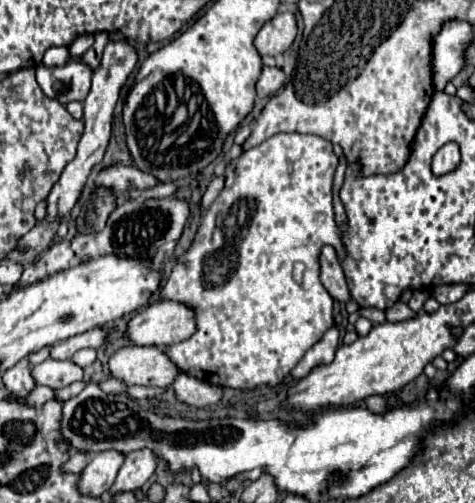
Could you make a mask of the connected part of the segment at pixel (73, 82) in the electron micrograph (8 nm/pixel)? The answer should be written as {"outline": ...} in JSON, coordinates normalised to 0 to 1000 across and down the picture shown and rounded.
{"outline":[[[143,123],[139,131],[105,135],[84,127],[76,135],[76,159],[101,195],[118,195],[126,207],[177,203],[189,183],[194,135],[181,123]]]}

